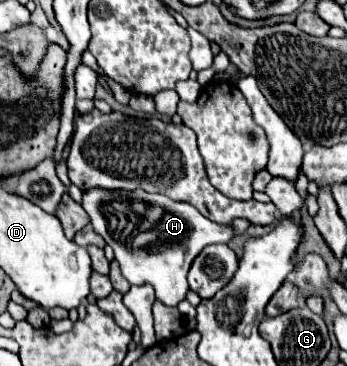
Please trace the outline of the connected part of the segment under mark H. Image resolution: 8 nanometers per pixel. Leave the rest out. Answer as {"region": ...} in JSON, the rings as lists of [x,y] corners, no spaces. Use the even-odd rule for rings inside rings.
{"region":[[[101,190],[83,192],[83,210],[91,218],[91,226],[113,248],[123,276],[131,284],[151,284],[157,300],[167,306],[177,306],[187,294],[187,270],[195,256],[209,244],[227,244],[235,238],[231,224],[219,226],[205,218],[195,206],[175,202],[161,194],[147,194],[145,190]]]}

